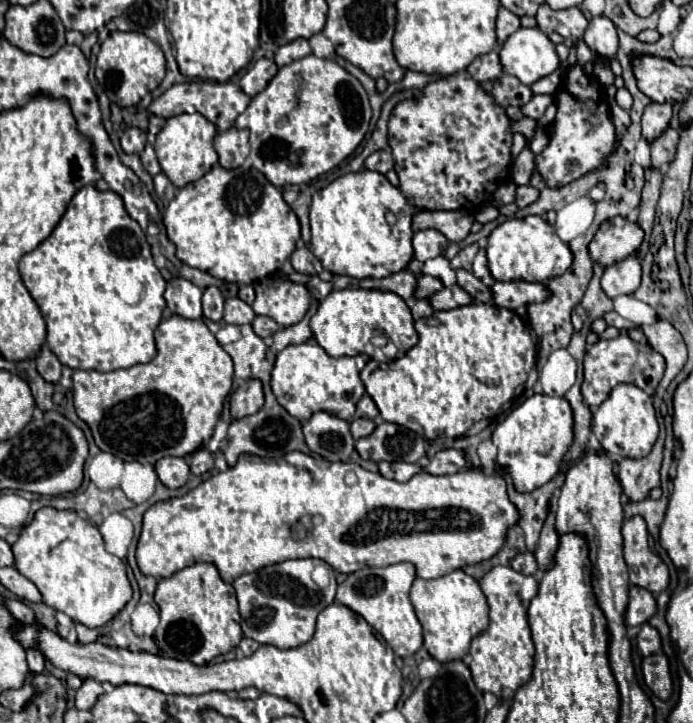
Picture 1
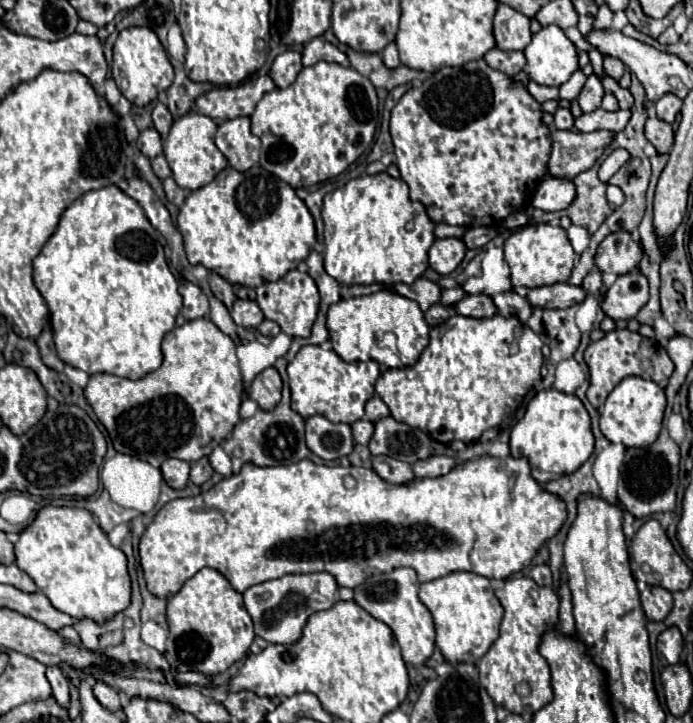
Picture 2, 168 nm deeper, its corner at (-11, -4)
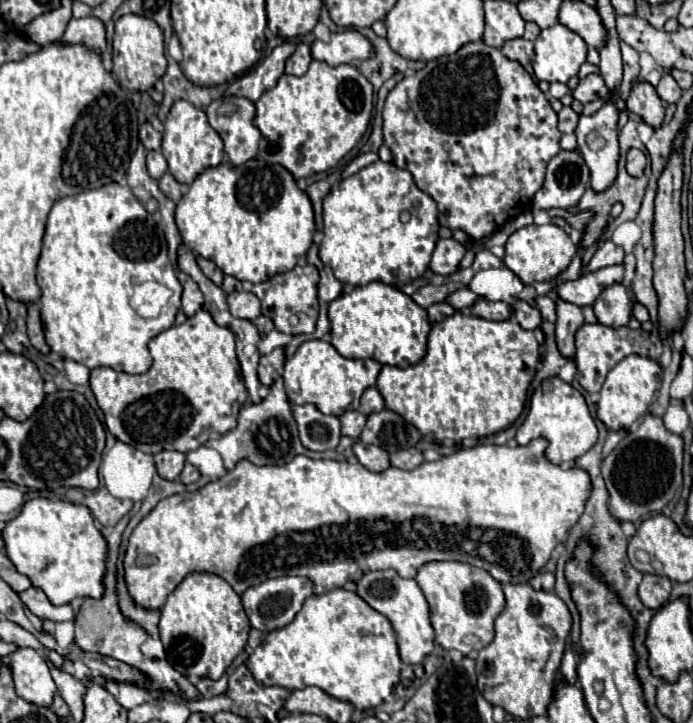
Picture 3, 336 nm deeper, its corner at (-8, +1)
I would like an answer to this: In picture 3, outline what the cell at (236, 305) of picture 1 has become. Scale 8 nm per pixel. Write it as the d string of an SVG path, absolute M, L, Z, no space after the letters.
M232 292L228 294L230 314L244 320L256 320L260 316L260 300L252 292Z

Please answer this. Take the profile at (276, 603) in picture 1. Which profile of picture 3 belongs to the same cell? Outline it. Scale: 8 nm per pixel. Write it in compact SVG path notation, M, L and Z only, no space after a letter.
M278 576L278 578L264 580L258 586L250 586L242 594L242 604L244 604L244 610L250 618L252 628L256 628L260 632L272 632L272 630L280 630L280 628L288 626L294 620L294 616L300 612L300 608L304 606L304 600L314 594L316 594L314 584L308 578Z

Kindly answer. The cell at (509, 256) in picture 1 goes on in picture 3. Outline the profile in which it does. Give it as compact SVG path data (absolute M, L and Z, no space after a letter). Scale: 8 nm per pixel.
M544 224L544 226L524 226L516 230L508 242L506 242L506 254L504 264L524 282L534 284L542 280L554 280L560 272L564 272L576 254L576 244L570 240L570 236L556 224Z

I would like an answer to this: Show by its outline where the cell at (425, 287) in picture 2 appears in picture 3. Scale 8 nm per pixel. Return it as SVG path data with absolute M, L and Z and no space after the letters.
M426 284L422 288L418 288L414 294L412 294L412 300L416 304L420 304L422 308L428 308L430 304L436 304L436 302L444 302L446 296L450 294L450 290L442 284L442 286L432 286L432 284Z

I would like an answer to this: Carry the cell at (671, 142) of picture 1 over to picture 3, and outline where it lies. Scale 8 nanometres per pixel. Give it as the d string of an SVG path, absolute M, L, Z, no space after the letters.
M636 82L632 86L632 94L626 100L628 112L638 114L652 128L660 128L664 122L664 102L658 98L656 90L650 84Z

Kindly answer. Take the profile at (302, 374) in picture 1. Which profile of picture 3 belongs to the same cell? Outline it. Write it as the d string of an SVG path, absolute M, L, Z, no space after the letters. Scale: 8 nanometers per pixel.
M326 340L304 342L292 360L284 366L284 388L292 404L314 404L322 414L342 416L348 410L358 410L360 396L366 388L376 384L380 372L376 360L352 360L336 352L336 348Z

